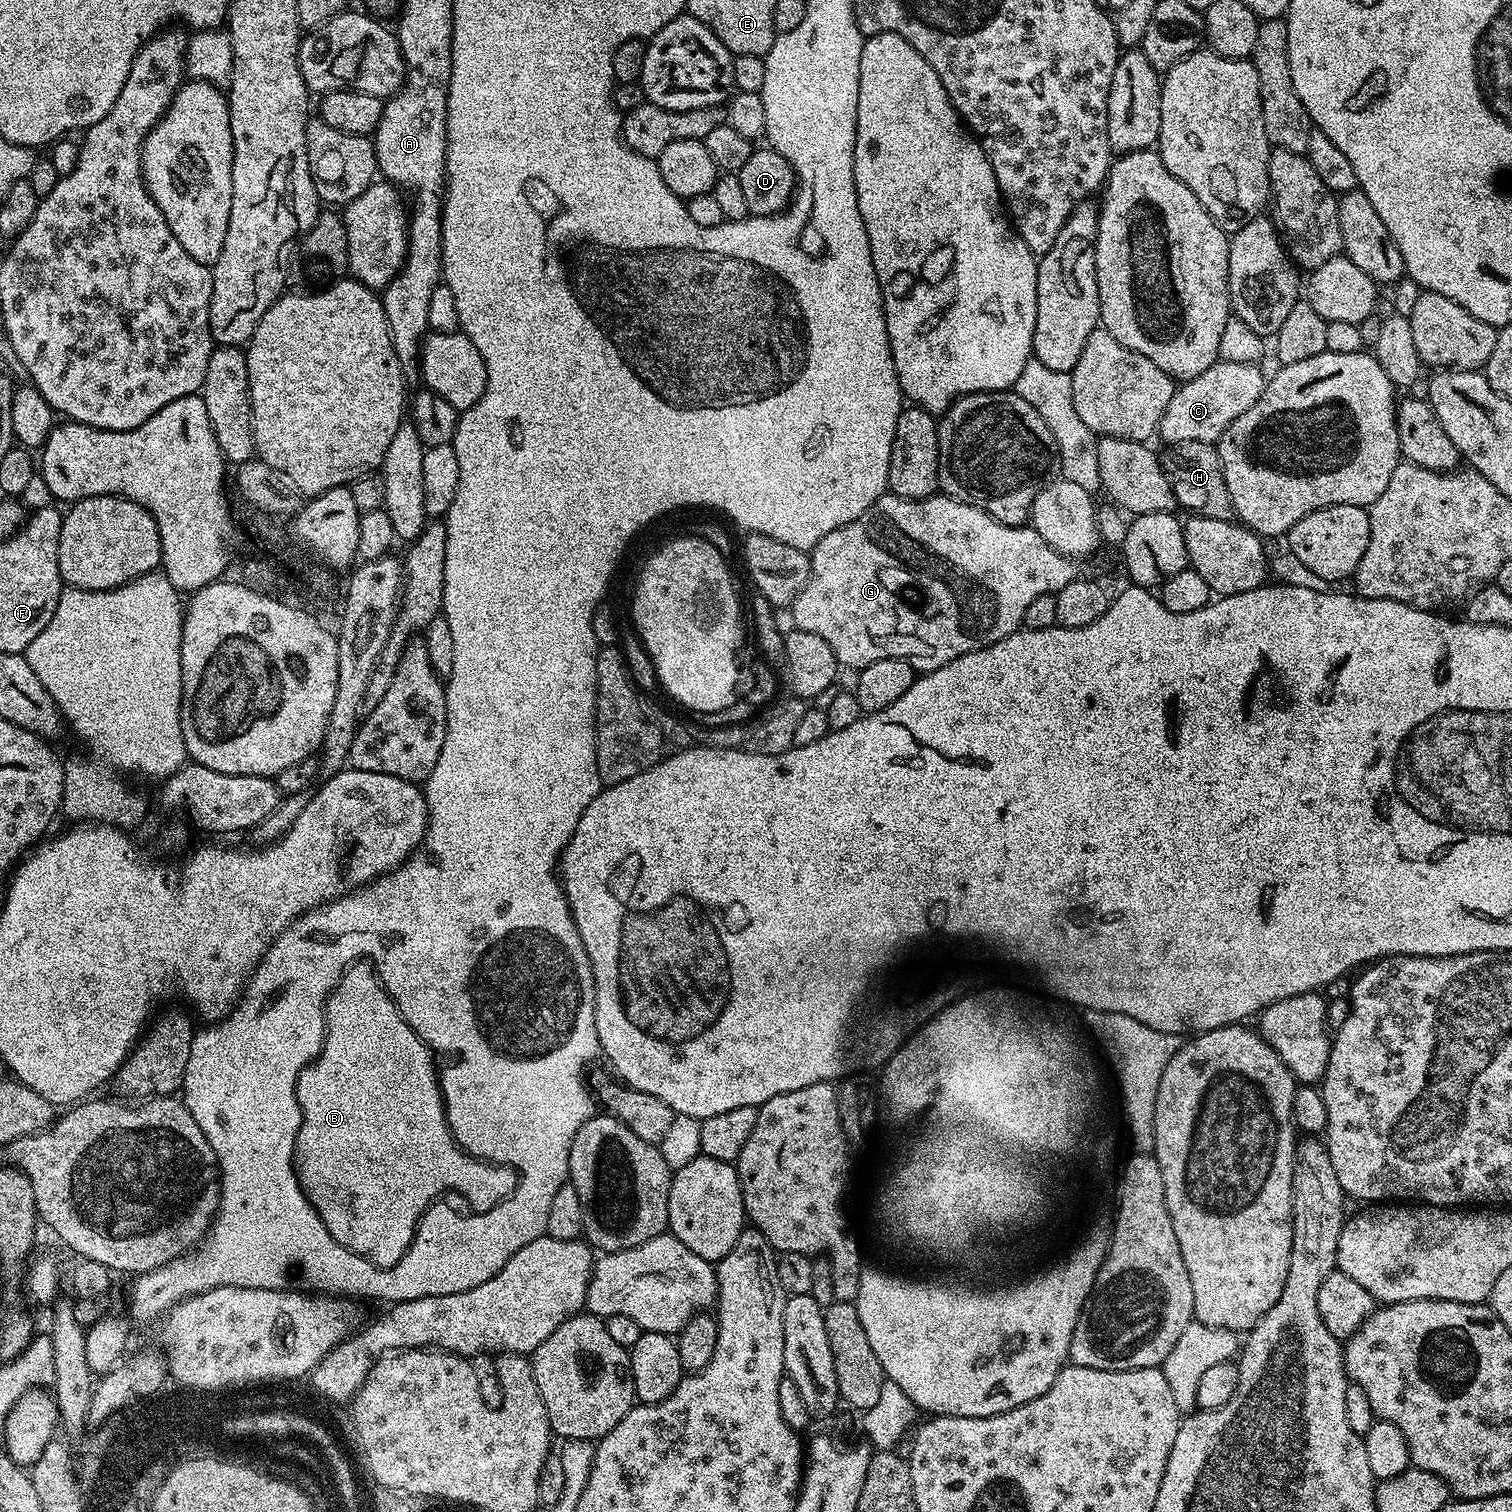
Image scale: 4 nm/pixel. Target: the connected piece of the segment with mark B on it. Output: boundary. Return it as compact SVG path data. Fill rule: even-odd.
M357 962L349 966L344 971L344 976L336 983L336 988L328 995L328 1002L326 1005L326 1027L324 1030L324 1045L322 1050L316 1055L316 1059L304 1067L299 1078L296 1080L296 1101L300 1107L300 1129L298 1130L298 1138L296 1139L296 1154L294 1157L294 1167L296 1170L296 1176L300 1180L300 1189L304 1191L304 1197L312 1203L312 1207L315 1208L317 1214L322 1218L322 1222L326 1226L326 1230L330 1230L330 1234L339 1242L343 1248L348 1248L354 1254L358 1254L362 1258L366 1258L369 1262L376 1265L378 1268L393 1268L398 1261L403 1258L406 1254L406 1250L412 1245L413 1238L416 1237L416 1228L420 1225L420 1220L424 1217L424 1212L429 1206L441 1199L440 1196L443 1192L457 1192L460 1196L465 1196L468 1199L469 1209L475 1210L476 1212L488 1212L494 1206L498 1206L501 1202L509 1196L510 1193L516 1188L516 1182L518 1179L518 1173L516 1169L508 1167L507 1164L498 1164L495 1162L489 1162L487 1159L475 1160L472 1156L467 1156L464 1153L465 1149L457 1145L455 1138L452 1137L452 1131L448 1129L448 1119L444 1113L444 1099L440 1097L440 1082L438 1079L438 1064L435 1064L434 1053L431 1048L425 1044L424 1039L414 1031L407 1022L402 1018L402 1014L396 1008L395 1002L388 996L388 992L381 984L380 979L376 977L376 973L372 970L371 963L368 962Z

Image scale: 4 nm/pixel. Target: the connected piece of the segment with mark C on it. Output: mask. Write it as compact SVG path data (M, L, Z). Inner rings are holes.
M1219 359L1210 366L1210 370L1202 370L1198 378L1183 381L1170 398L1170 406L1166 406L1162 414L1158 429L1159 439L1164 439L1168 446L1182 442L1211 444L1219 441L1221 434L1239 416L1246 414L1246 410L1250 410L1254 402L1258 402L1266 383L1266 376L1260 370L1254 364Z

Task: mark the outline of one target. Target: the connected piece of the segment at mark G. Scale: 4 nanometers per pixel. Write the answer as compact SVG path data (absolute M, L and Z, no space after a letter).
M885 494L879 496L865 512L858 514L858 518L849 524L843 524L838 530L830 530L826 538L822 538L810 549L812 562L812 577L806 582L806 586L798 594L798 598L790 605L793 625L796 628L806 630L810 634L818 634L834 650L834 658L837 665L853 670L859 670L870 666L874 662L882 662L882 658L898 658L914 662L917 673L932 672L938 666L946 666L946 662L954 662L962 654L970 654L974 650L982 650L1010 634L1021 631L1024 615L1034 602L1042 594L1054 594L1066 586L1066 582L1077 579L1077 561L1071 556L1064 556L1058 550L1054 550L1047 544L1036 529L1031 526L1006 526L998 522L990 514L986 514L980 508L970 506L966 502L956 500L953 496L937 494L927 496L925 500L907 500L901 496Z

